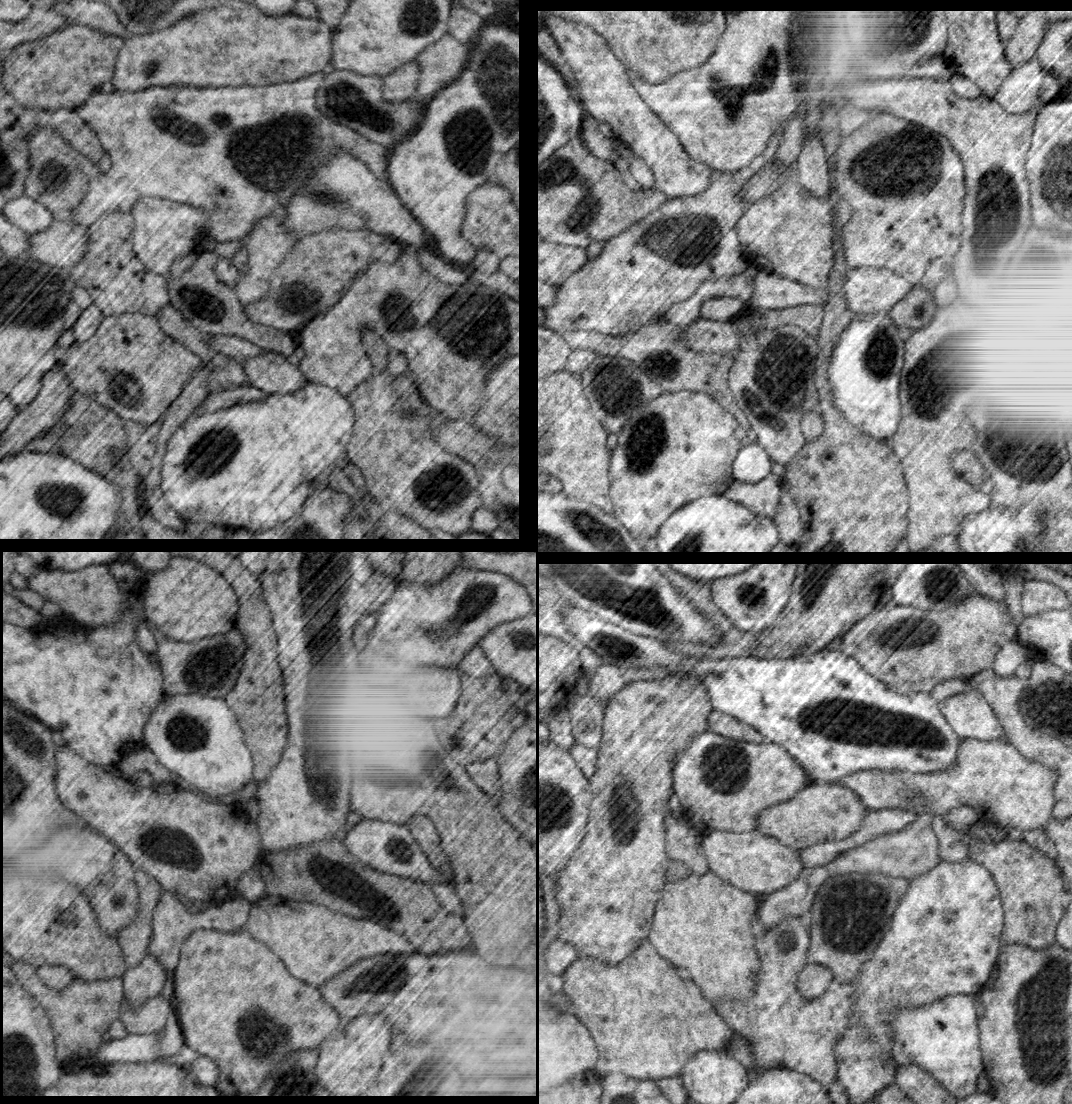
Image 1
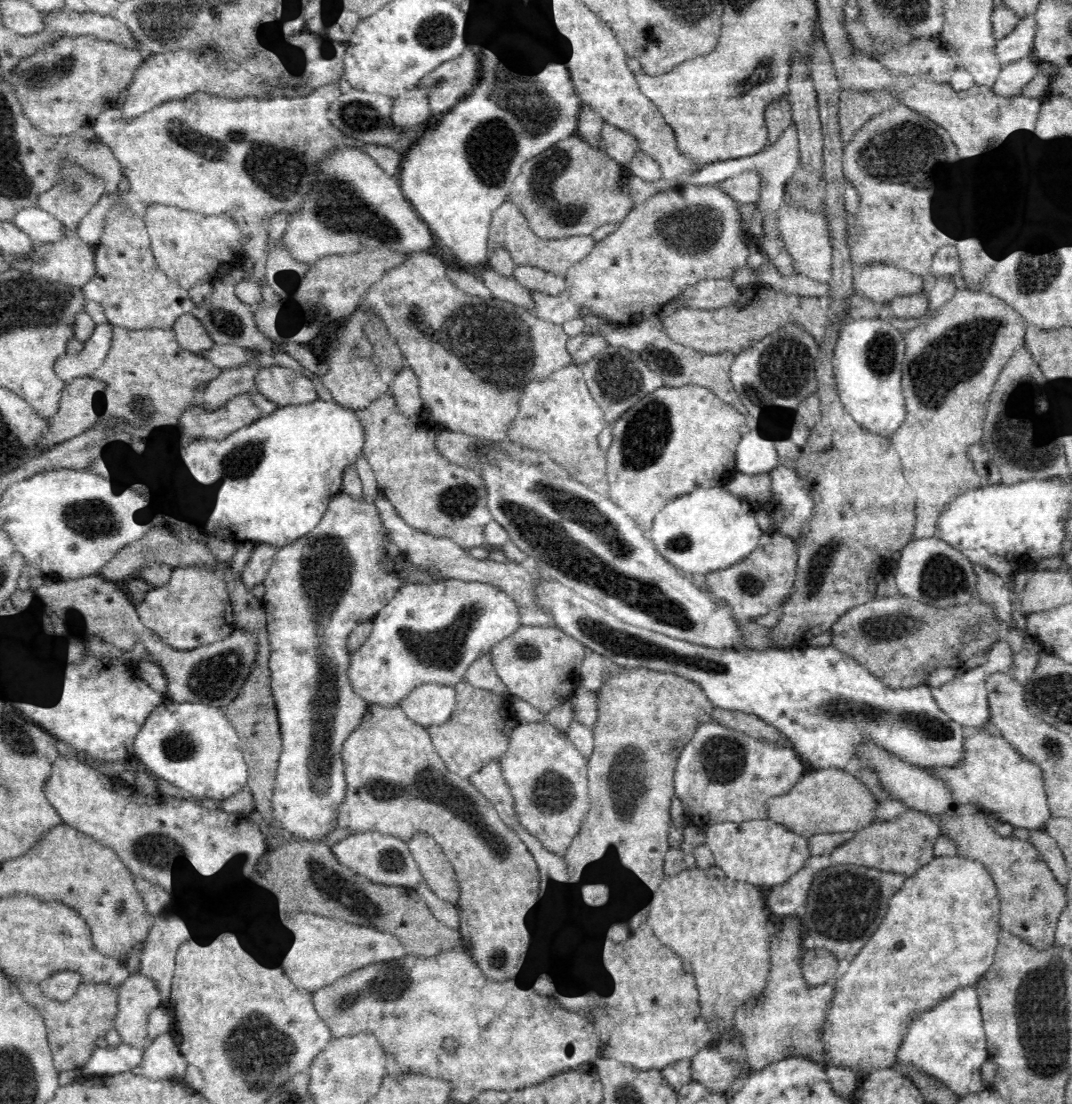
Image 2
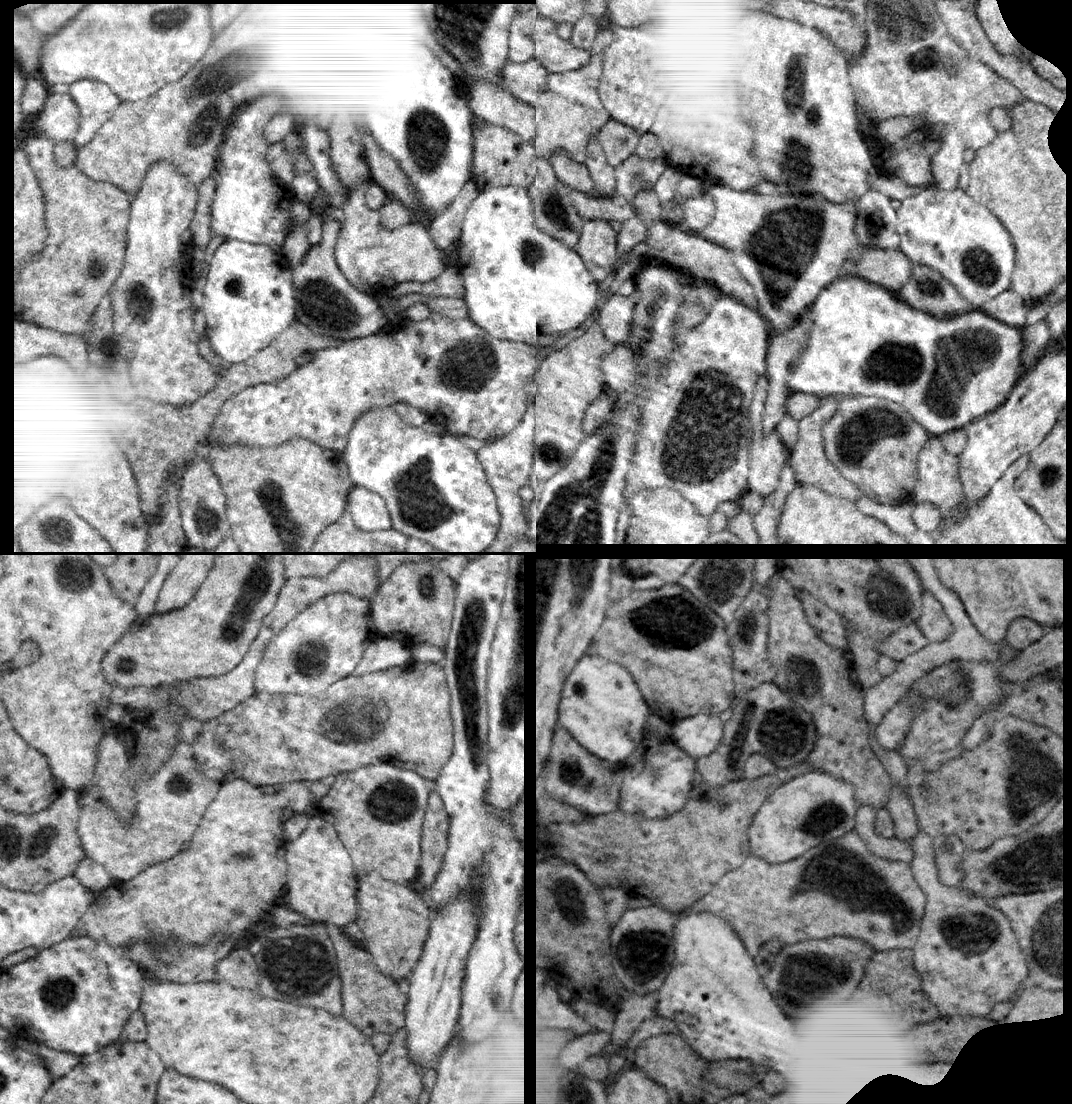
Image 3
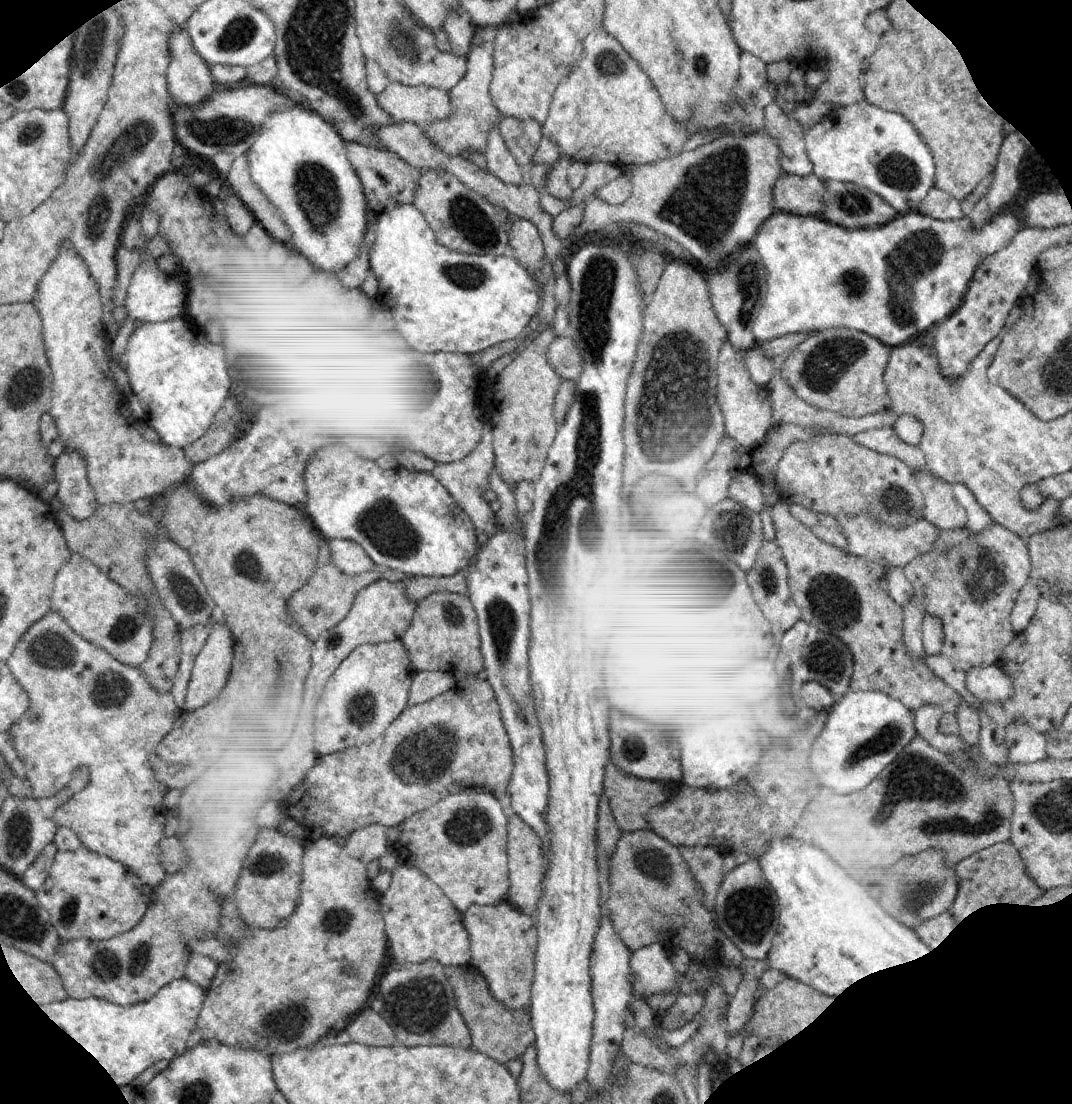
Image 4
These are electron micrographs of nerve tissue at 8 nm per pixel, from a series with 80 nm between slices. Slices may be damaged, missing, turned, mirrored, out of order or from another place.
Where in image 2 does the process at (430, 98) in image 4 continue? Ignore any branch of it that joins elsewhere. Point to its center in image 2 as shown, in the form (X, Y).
(81, 407)

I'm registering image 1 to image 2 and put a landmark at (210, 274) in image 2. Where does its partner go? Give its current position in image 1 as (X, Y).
(193, 261)

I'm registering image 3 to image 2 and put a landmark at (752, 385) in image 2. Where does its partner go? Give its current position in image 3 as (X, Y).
(758, 702)

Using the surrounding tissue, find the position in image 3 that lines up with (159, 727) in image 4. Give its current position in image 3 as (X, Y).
(115, 630)

